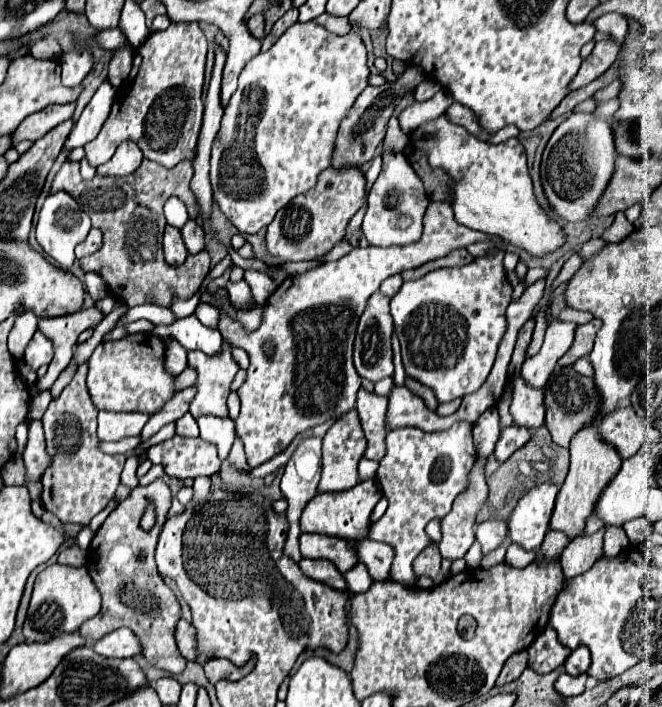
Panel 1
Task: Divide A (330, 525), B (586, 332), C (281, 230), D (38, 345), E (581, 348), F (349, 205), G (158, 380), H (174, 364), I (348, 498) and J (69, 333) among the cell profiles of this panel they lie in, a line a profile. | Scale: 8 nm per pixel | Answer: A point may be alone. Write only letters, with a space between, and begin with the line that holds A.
A I
B E
C F
D
G
H
J

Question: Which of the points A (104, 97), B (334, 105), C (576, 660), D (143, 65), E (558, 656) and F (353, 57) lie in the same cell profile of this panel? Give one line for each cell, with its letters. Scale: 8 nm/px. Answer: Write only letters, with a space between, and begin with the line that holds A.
A
B F
C
D
E

